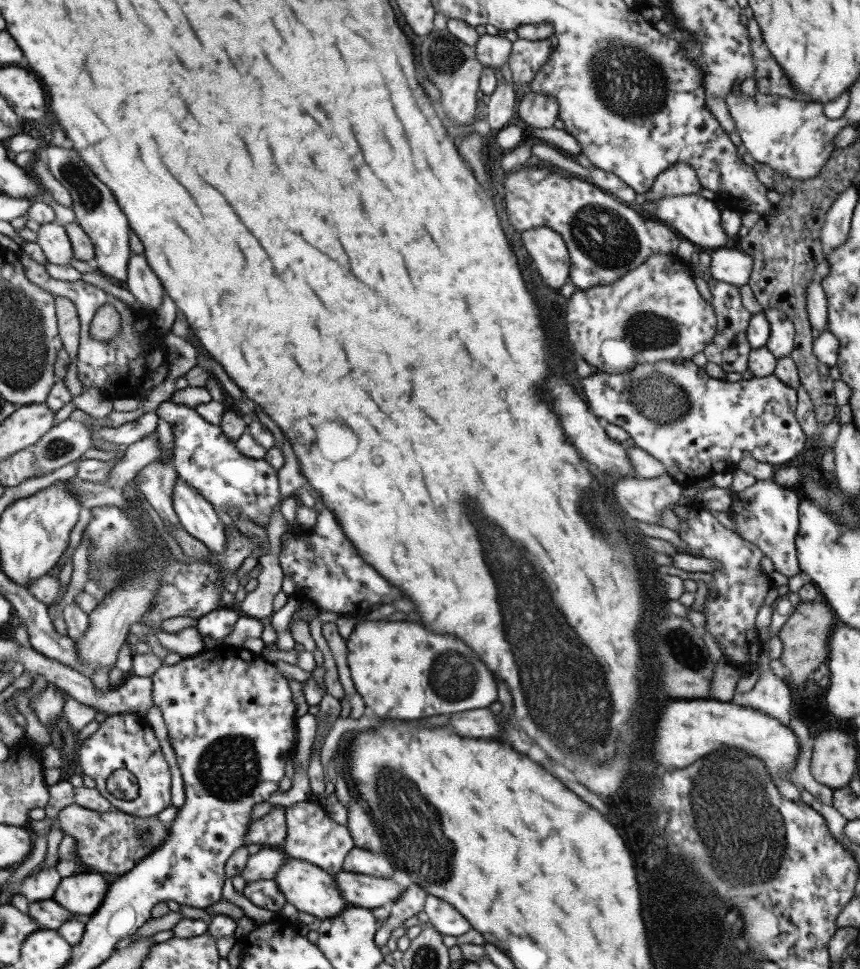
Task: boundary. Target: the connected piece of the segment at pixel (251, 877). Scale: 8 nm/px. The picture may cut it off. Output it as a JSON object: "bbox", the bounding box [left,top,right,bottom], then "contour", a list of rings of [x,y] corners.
{"bbox":[240,846,290,884],"contour":[[[266,846],[248,856],[247,862],[240,872],[245,884],[263,879],[273,879],[279,866],[290,856],[280,847]]]}

